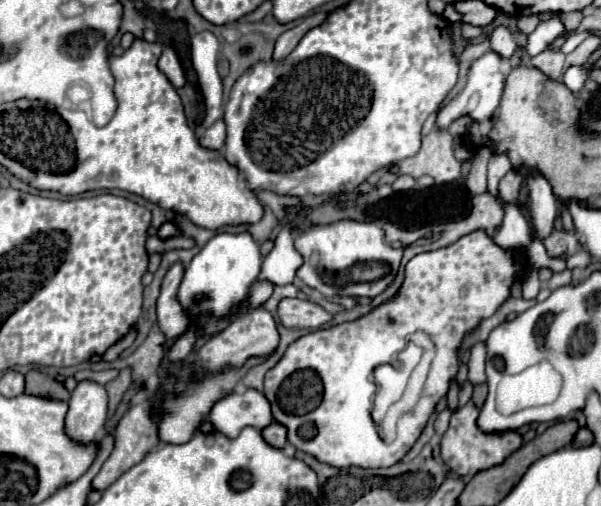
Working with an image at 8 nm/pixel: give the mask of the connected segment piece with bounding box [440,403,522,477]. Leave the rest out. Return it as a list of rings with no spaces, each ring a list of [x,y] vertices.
[[[468,403],[468,405],[460,407],[458,411],[452,413],[450,427],[442,435],[442,443],[440,443],[442,459],[458,477],[472,477],[478,471],[496,467],[506,457],[510,457],[516,449],[520,449],[520,445],[522,445],[522,437],[516,431],[504,431],[504,433],[484,433],[484,431],[480,431],[478,425],[476,425],[478,413],[480,411],[474,407],[474,403]]]

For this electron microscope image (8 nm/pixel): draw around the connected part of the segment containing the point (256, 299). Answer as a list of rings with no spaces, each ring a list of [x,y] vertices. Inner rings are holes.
[[[256,281],[252,287],[250,287],[250,293],[248,293],[248,297],[250,297],[250,307],[258,307],[258,305],[262,305],[270,295],[272,295],[272,283],[268,283],[268,281]]]

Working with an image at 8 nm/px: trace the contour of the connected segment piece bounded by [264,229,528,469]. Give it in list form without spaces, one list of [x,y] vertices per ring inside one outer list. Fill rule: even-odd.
[[[472,231],[464,237],[460,237],[456,243],[440,247],[436,251],[426,251],[414,255],[404,269],[404,283],[398,289],[398,293],[372,309],[370,313],[358,317],[356,321],[350,323],[340,323],[328,329],[318,329],[308,335],[302,335],[296,339],[284,353],[284,357],[266,373],[264,381],[264,395],[268,403],[272,405],[272,415],[274,419],[288,429],[288,441],[304,451],[314,455],[318,461],[328,463],[332,467],[392,467],[398,463],[416,443],[420,437],[428,417],[434,413],[436,403],[446,397],[450,385],[456,381],[458,367],[460,367],[460,345],[466,337],[466,333],[474,331],[482,319],[492,317],[498,307],[510,297],[510,289],[516,281],[520,281],[524,273],[526,255],[518,249],[502,249],[500,245],[494,243],[494,239],[484,231]],[[416,329],[424,329],[426,333],[434,335],[434,341],[440,343],[440,351],[436,351],[436,357],[432,361],[432,369],[426,381],[426,393],[420,397],[414,413],[404,415],[398,421],[398,437],[392,443],[384,443],[370,417],[372,409],[372,397],[376,391],[376,385],[372,381],[372,369],[384,363],[390,363],[392,357],[398,355],[398,351],[404,349],[408,335],[414,333]],[[318,379],[322,381],[322,393],[316,393]],[[306,423],[316,425],[316,435],[312,439],[302,439],[298,429],[304,427]]]

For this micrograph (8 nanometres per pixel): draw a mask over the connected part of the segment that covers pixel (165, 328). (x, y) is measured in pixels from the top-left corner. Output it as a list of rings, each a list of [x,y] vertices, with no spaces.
[[[174,263],[162,281],[162,289],[158,297],[158,325],[168,339],[176,339],[188,327],[188,315],[176,299],[176,291],[182,281],[182,275],[184,275],[184,267],[180,263]]]

